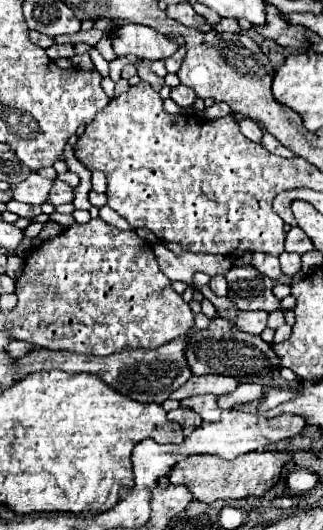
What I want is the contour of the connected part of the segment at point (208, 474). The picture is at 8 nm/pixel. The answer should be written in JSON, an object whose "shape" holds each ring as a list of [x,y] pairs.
{"shape":[[[252,451],[246,455],[240,455],[232,461],[226,461],[222,457],[214,455],[190,455],[184,461],[176,463],[170,471],[170,483],[174,485],[186,485],[188,491],[198,499],[200,503],[214,503],[216,499],[240,499],[240,497],[260,497],[264,495],[276,481],[280,479],[282,467],[290,461],[288,453],[280,451]]]}

